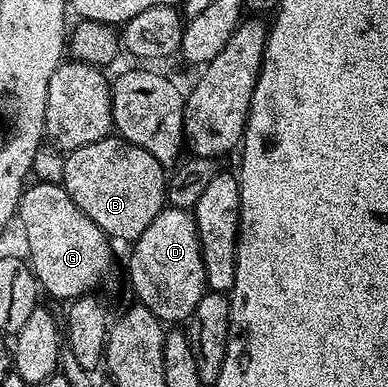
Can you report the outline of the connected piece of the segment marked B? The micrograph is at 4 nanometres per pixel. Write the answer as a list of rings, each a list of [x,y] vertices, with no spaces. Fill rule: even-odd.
[[[107,136],[71,151],[64,159],[62,185],[70,200],[98,224],[109,239],[121,238],[125,244],[136,241],[150,220],[166,206],[166,168],[146,148],[130,144],[119,136]]]

